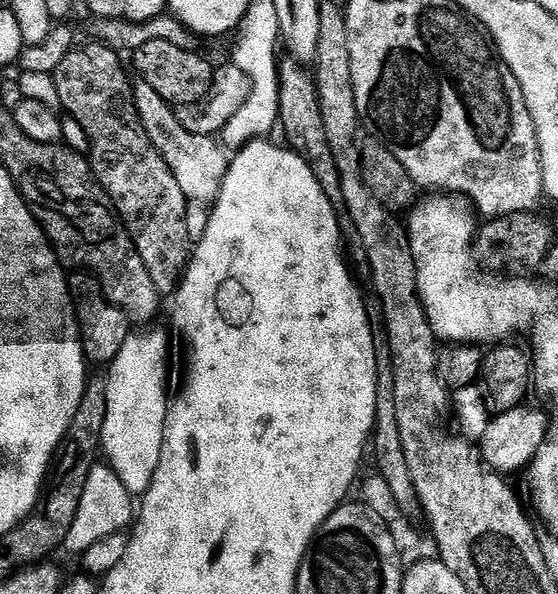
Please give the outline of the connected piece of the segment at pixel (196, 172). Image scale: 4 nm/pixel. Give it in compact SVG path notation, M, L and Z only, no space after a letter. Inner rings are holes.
M136 77L131 82L130 92L140 122L144 125L156 150L164 156L164 162L170 167L174 179L178 179L178 187L182 187L185 197L192 203L215 202L220 195L220 183L224 180L230 160L224 145L211 137L187 133L182 123L178 123L173 106L163 101L158 91L154 91L150 83L146 83L146 79Z

